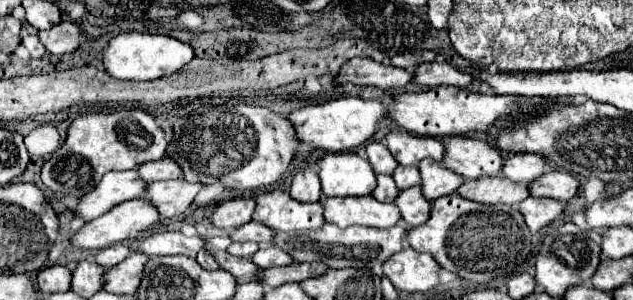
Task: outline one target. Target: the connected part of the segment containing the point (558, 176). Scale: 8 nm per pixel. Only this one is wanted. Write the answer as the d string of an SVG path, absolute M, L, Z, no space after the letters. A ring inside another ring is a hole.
M549 170L543 178L537 178L529 184L533 196L545 196L559 202L571 200L579 190L579 180L565 170Z

